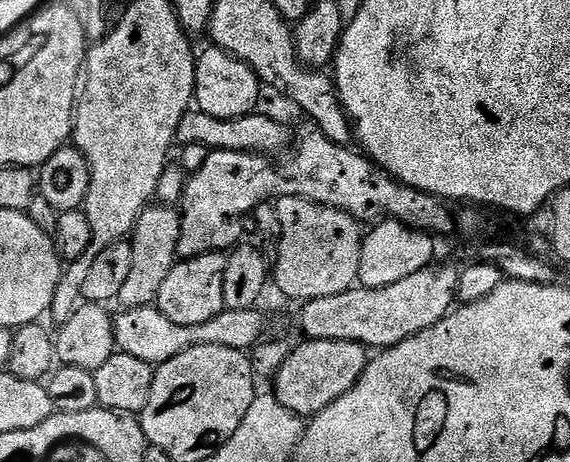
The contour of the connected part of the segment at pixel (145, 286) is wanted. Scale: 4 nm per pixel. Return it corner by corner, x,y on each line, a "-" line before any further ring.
149,206
138,218
136,229
130,237
134,262
118,297
119,303
124,303
125,309
155,305
158,290
162,290
162,282
166,282
166,274
170,274
170,270
178,262
176,251
180,237
180,217
181,213
175,207

